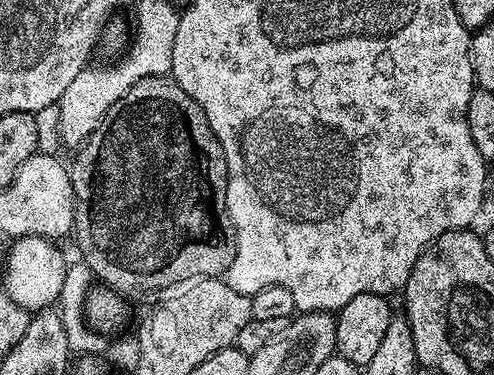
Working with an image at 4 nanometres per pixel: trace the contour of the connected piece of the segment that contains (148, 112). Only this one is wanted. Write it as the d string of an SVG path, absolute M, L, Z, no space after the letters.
M170 76L146 77L129 91L101 119L99 126L89 135L89 139L79 146L74 154L75 162L70 162L71 182L73 183L73 195L75 196L75 227L73 238L79 244L79 249L83 252L82 264L91 270L96 278L99 277L104 286L115 290L120 295L127 293L143 292L151 293L168 289L177 281L184 281L190 277L219 277L226 274L227 268L233 263L235 258L235 228L229 219L227 210L227 164L225 155L221 151L221 143L213 135L201 107L192 97L185 95L181 91L178 83L171 80Z

